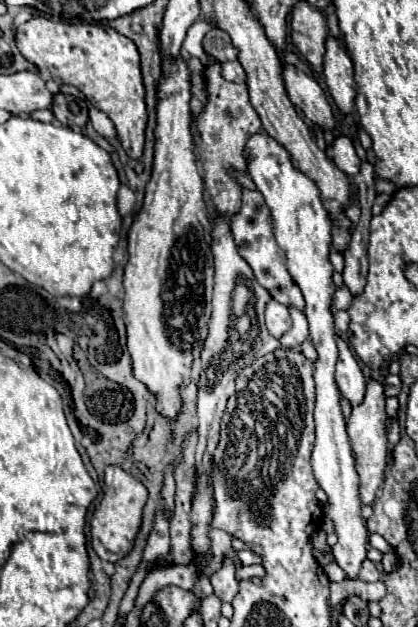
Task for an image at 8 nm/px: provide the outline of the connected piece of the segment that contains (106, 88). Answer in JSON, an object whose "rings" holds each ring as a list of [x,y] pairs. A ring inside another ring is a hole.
{"rings":[[[31,17],[27,23],[17,27],[17,47],[29,63],[37,65],[39,71],[47,71],[57,85],[77,87],[115,123],[125,153],[129,157],[141,157],[147,109],[139,69],[139,51],[131,39],[97,23],[73,24]]]}

